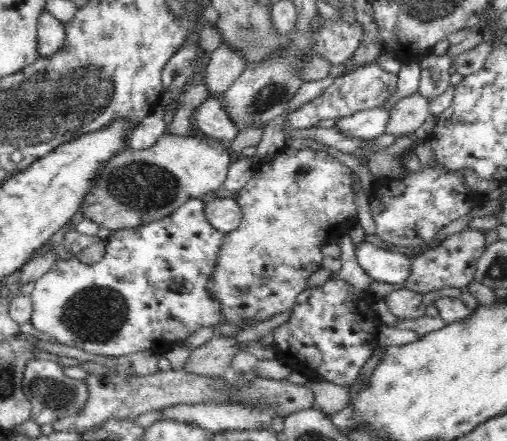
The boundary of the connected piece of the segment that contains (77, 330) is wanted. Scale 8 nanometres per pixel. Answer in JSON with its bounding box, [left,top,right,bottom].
[31,199,225,357]

